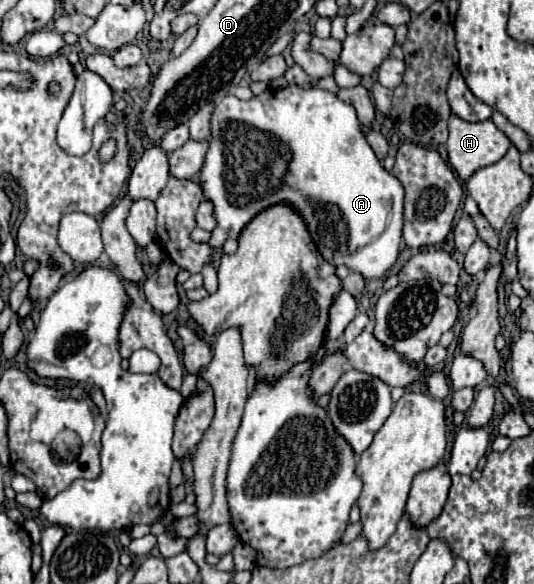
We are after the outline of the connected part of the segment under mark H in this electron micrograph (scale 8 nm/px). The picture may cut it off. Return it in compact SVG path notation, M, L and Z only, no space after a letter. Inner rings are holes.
M451 115L449 119L449 139L447 139L447 151L449 151L449 163L453 165L453 169L457 171L457 175L461 179L467 179L471 173L475 173L477 169L491 165L495 161L499 161L507 149L509 149L511 141L505 137L505 133L501 133L493 121L481 121L481 123L469 123L463 121L457 115Z

